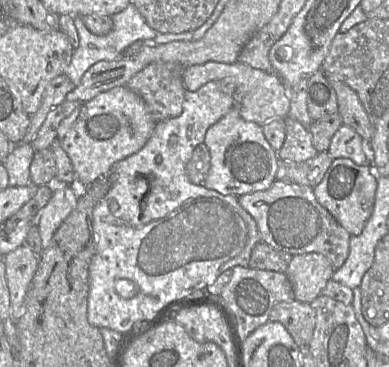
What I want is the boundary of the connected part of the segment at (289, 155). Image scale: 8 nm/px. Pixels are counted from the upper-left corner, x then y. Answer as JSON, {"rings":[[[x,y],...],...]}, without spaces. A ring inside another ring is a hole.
{"rings":[[[286,117],[285,141],[277,156],[282,161],[303,162],[315,157],[318,151],[313,146],[312,135],[309,127],[300,122]]]}

